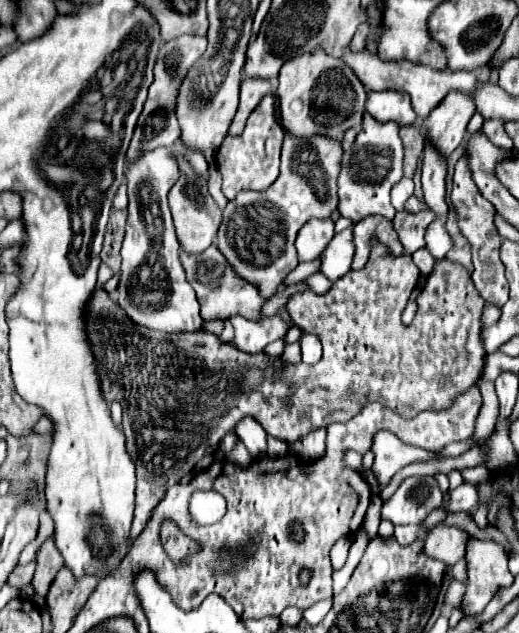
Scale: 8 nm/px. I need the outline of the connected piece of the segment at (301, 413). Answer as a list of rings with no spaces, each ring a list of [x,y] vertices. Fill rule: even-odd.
[[[380,245],[372,249],[364,269],[348,271],[332,285],[326,295],[316,295],[314,291],[294,295],[288,301],[288,313],[292,321],[306,333],[318,335],[324,347],[324,355],[318,365],[300,362],[277,375],[274,375],[276,369],[272,367],[272,361],[268,361],[262,353],[242,353],[232,345],[220,343],[216,335],[194,331],[166,337],[164,333],[138,327],[128,321],[118,303],[98,287],[90,299],[86,327],[104,397],[108,403],[112,399],[122,403],[126,445],[136,465],[136,511],[130,529],[130,545],[142,533],[142,527],[146,527],[150,521],[150,511],[154,511],[154,507],[164,499],[166,487],[172,487],[182,479],[184,463],[198,463],[202,457],[212,455],[220,439],[226,433],[232,433],[236,421],[246,415],[254,417],[268,435],[286,443],[294,443],[310,431],[328,427],[330,423],[350,421],[370,401],[384,403],[384,407],[396,411],[402,417],[412,417],[426,409],[446,409],[462,391],[468,391],[480,379],[487,354],[482,342],[480,321],[484,301],[474,289],[470,273],[458,263],[442,259],[434,265],[430,275],[432,277],[428,279],[432,279],[432,283],[426,283],[422,295],[418,295],[418,313],[410,327],[400,323],[400,315],[420,279],[418,267],[410,257],[394,257],[386,247]],[[276,377],[283,380],[280,383],[285,381],[292,386],[288,395],[272,393],[272,383]],[[158,397],[164,401],[162,407],[158,407]]]

